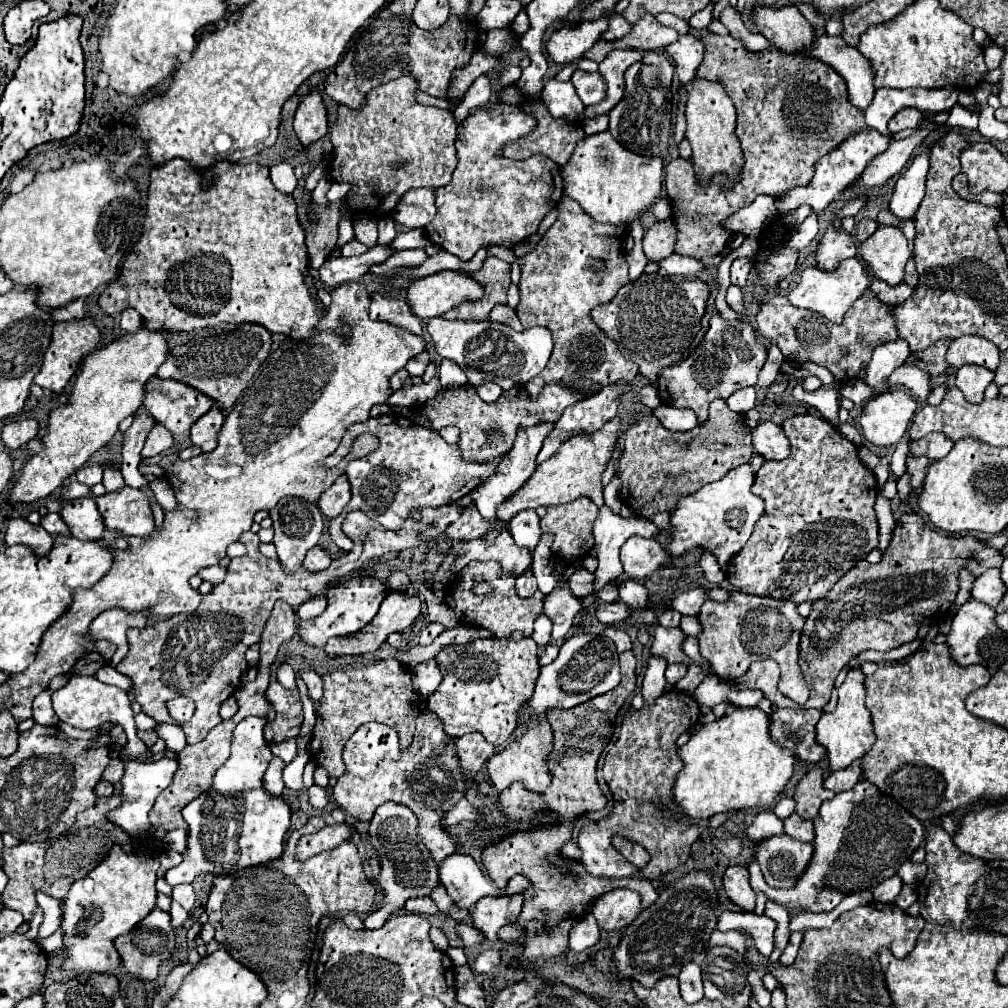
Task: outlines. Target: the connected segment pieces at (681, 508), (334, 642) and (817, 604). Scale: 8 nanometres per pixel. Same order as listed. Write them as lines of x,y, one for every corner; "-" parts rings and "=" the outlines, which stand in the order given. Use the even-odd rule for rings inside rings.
744,463
738,469
732,469
720,481
704,485
690,497
682,497
670,517
672,537
658,533
656,541
660,541
660,545
664,545
670,555
682,555
686,551
692,551
694,547
706,547
716,555
720,565
728,565
732,557
738,555
738,551
750,539
754,523
758,521
764,509
762,497
752,493
752,483
754,471
750,463
=
390,591
382,605
380,605
380,611
376,613
374,621
370,621
370,625
362,627
358,633
350,635
350,637
332,637
326,645
324,645
324,651
328,657
340,657
340,655
362,655
362,653
374,653
390,633
394,631
404,631
406,627
410,627
416,617
420,615
420,597
414,595
414,597
406,597
402,591
=
906,511
896,521
894,537
882,559
872,565
866,561
858,561
836,585
830,589
824,599
818,599
812,603
812,611
806,619
806,627
802,629
800,639
800,669
802,675
810,687
810,701
806,707
822,709
830,701
830,691
834,687
834,681
840,673
840,669
856,655
868,649
876,651
888,651
894,647
900,647
904,643
910,643
916,639
918,627
924,621
924,617
934,615
942,603
950,603
956,599
956,593
960,589
960,571
968,569
976,577
986,573
988,569
1000,569
1004,563
1004,555
998,553
994,547
988,547
984,541
972,537
972,535
942,535
938,529
930,527
918,513
-
844,593
850,593
850,605
844,597

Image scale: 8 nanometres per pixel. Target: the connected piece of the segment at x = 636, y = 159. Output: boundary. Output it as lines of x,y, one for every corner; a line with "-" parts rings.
608,131
588,135
584,137
572,155
572,159
562,167
562,177
564,177
564,193
580,203
580,207
590,213
596,221
600,223
610,223
614,227
624,227
630,231
632,221
640,219
644,213
652,209
652,205
658,201
664,185
664,162
658,157
640,157
628,149
624,149

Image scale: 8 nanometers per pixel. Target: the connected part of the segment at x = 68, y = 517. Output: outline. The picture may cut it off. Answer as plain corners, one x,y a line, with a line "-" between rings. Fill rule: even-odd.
92,497
64,501
60,515
66,521
66,525
70,527
70,533
82,541
84,539
100,539
106,529

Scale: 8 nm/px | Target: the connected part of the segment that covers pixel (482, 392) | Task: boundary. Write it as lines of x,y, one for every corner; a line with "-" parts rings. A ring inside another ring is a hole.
486,383
486,385
476,387
476,389
478,389
478,395
480,395
484,401
488,401
488,403
496,401
496,399
502,395
502,387
496,385
496,383

